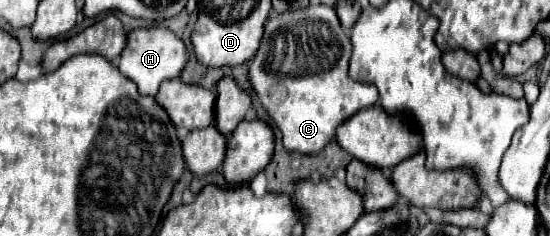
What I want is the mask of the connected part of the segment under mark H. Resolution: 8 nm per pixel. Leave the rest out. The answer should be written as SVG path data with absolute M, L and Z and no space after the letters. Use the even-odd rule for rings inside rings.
M153 25L153 27L133 29L129 33L127 47L121 53L119 69L125 77L129 77L139 87L141 95L155 95L159 85L165 79L175 79L181 75L187 61L189 61L189 51L187 51L187 45L183 43L183 39L163 25Z

